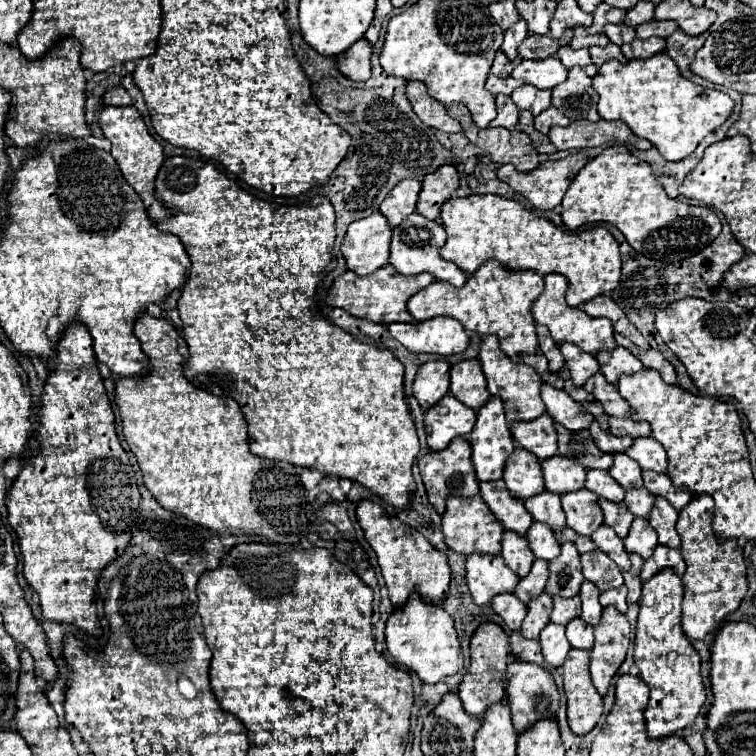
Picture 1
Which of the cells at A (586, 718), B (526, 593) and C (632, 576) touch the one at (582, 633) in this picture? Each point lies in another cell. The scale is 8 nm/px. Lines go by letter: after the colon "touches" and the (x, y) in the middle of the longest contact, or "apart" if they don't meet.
A: touches (581, 648)
B: apart
C: apart

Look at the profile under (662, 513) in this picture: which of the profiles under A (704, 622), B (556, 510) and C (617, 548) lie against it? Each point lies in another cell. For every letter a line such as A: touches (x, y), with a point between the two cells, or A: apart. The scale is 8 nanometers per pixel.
A: touches (677, 530)
B: apart
C: apart

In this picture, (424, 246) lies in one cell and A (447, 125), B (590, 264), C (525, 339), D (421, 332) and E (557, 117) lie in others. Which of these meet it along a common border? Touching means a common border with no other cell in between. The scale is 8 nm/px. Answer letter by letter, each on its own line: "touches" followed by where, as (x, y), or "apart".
A: apart
B: touches (446, 259)
C: touches (451, 283)
D: apart
E: apart

